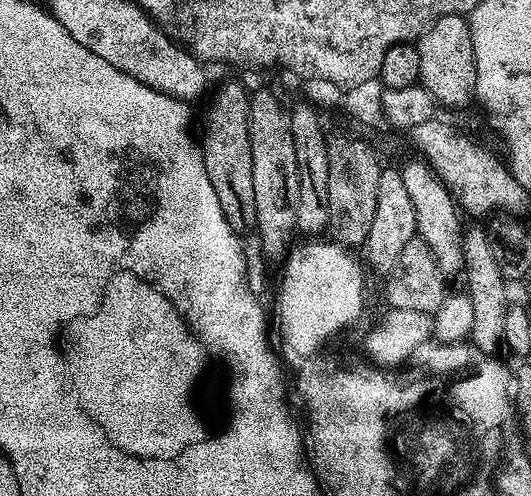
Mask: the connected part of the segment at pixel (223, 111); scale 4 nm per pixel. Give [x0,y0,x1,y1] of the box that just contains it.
[201,79,255,233]

